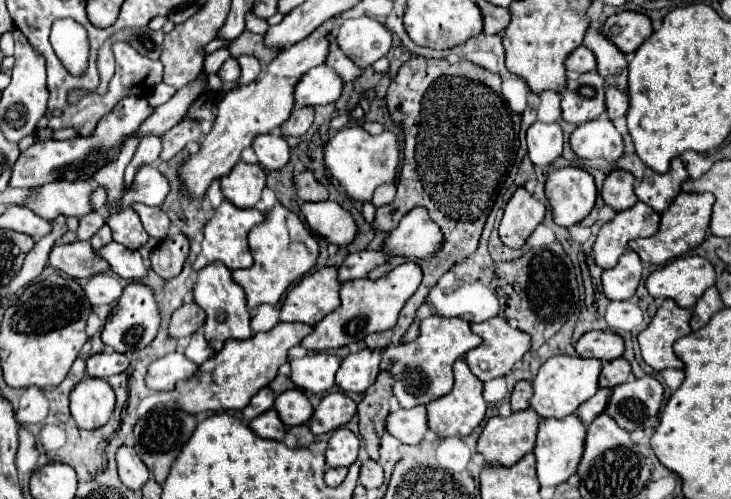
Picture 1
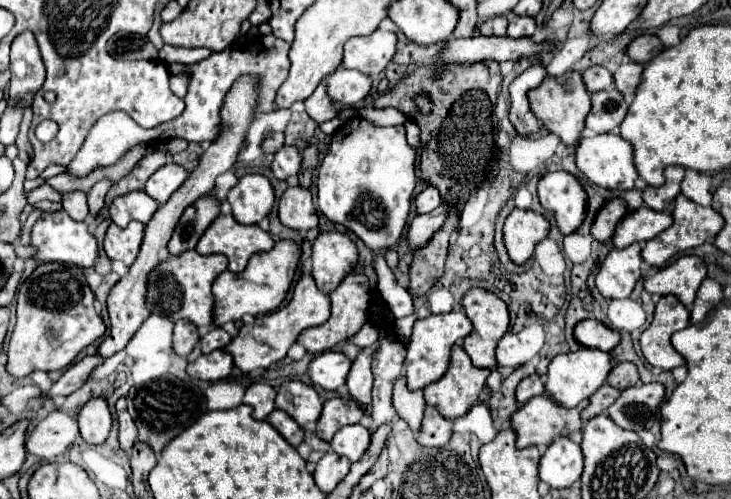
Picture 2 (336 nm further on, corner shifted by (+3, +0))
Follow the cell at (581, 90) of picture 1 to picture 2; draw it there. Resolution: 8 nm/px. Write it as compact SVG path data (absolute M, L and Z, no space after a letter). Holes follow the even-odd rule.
M610 86L606 90L592 94L592 110L586 116L586 128L594 132L610 132L618 126L626 116L628 104L624 102L622 94Z

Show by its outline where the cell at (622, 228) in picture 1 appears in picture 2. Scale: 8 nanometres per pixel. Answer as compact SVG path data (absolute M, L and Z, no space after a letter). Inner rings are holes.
M642 206L634 212L628 212L626 218L616 226L616 232L612 236L614 248L626 248L634 242L646 242L658 236L662 230L666 230L672 224L672 216L664 212L656 212L648 206Z

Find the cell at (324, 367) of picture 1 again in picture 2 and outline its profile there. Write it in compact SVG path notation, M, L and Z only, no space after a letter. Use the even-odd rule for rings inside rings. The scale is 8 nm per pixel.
M322 352L318 354L310 366L308 366L308 376L314 384L322 386L324 390L336 390L346 382L346 374L350 370L350 360L342 352Z

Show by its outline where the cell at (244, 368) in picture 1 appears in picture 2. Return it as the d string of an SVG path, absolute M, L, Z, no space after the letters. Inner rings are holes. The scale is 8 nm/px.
M302 274L302 278L298 280L296 288L294 288L294 296L292 300L270 312L264 316L258 316L254 324L250 326L242 326L238 336L232 338L232 342L224 348L224 352L230 352L234 358L234 366L242 372L242 374L250 374L256 368L268 368L276 362L280 362L286 354L288 348L296 342L296 338L300 336L302 330L312 328L312 326L320 326L330 318L330 298L322 292L318 292L314 278L310 274Z

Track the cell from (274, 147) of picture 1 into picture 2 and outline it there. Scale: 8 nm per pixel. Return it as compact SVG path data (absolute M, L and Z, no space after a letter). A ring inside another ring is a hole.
M284 146L274 154L272 160L272 174L278 180L286 180L292 174L298 174L300 170L300 156L298 156L298 148L296 146Z

